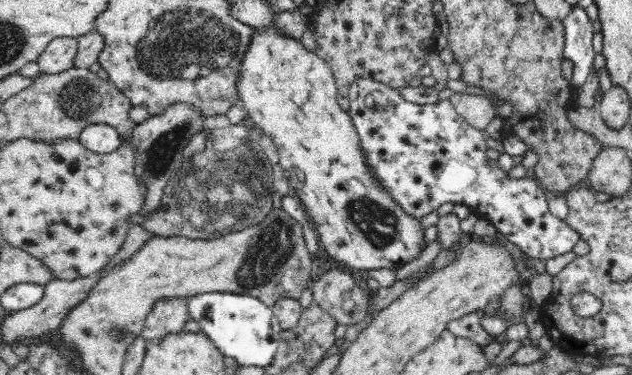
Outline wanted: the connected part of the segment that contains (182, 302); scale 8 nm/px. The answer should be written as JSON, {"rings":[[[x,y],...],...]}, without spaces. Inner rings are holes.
{"rings":[[[192,296],[159,300],[147,315],[141,336],[149,342],[158,341],[168,333],[178,333],[192,320],[188,303]]]}

